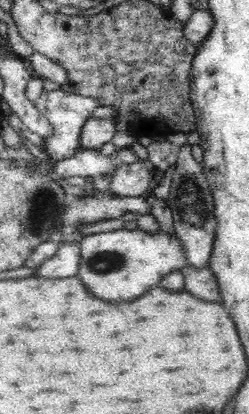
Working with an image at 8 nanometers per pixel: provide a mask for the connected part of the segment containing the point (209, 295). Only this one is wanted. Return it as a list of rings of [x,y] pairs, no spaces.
[[[186,265],[180,270],[185,277],[184,291],[204,301],[221,301],[218,280],[209,267],[196,268]]]

